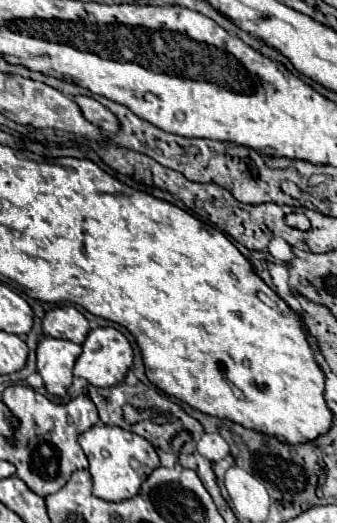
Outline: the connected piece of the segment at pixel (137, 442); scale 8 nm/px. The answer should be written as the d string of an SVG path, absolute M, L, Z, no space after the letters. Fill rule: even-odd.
M94 425L92 429L84 431L78 437L88 461L90 461L90 473L94 479L94 495L104 501L126 501L134 495L138 495L142 481L150 477L154 469L160 467L160 457L150 441L144 437L136 437L130 431L124 431L120 427L106 427L106 425ZM132 459L140 463L140 469L132 469Z

